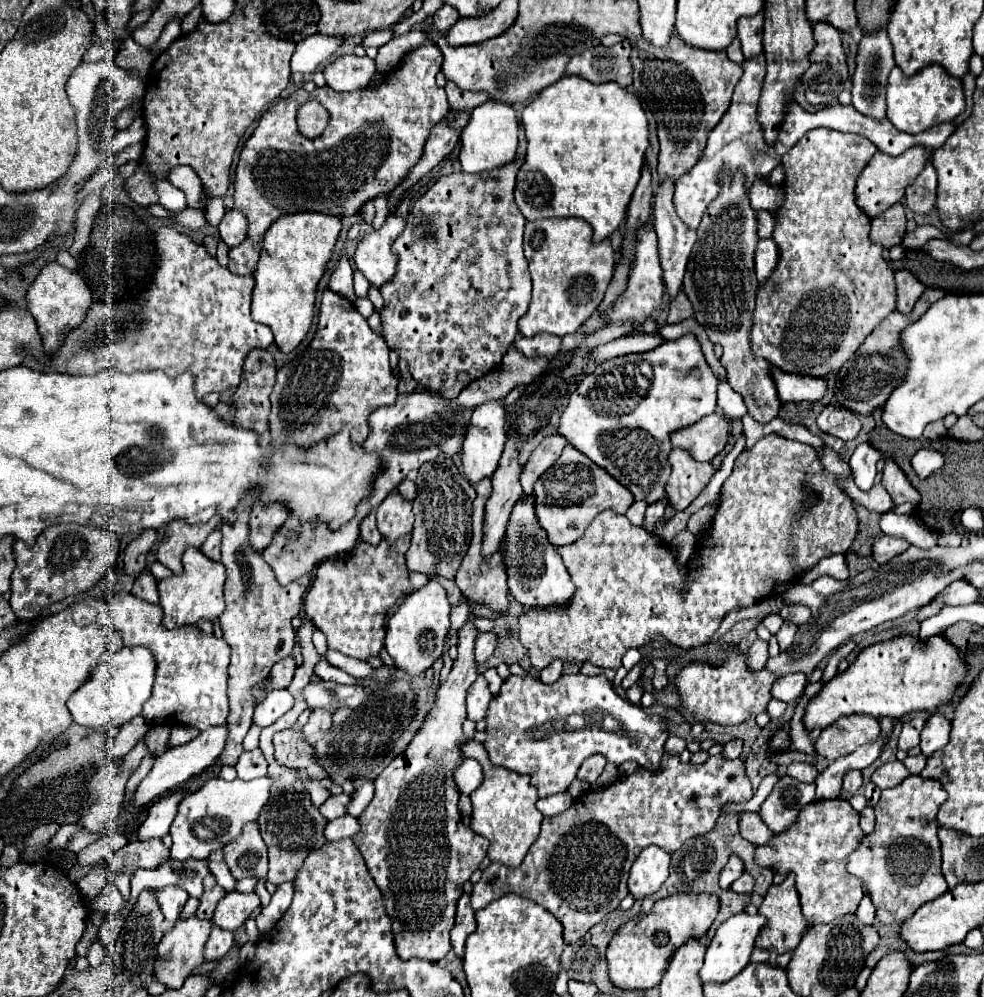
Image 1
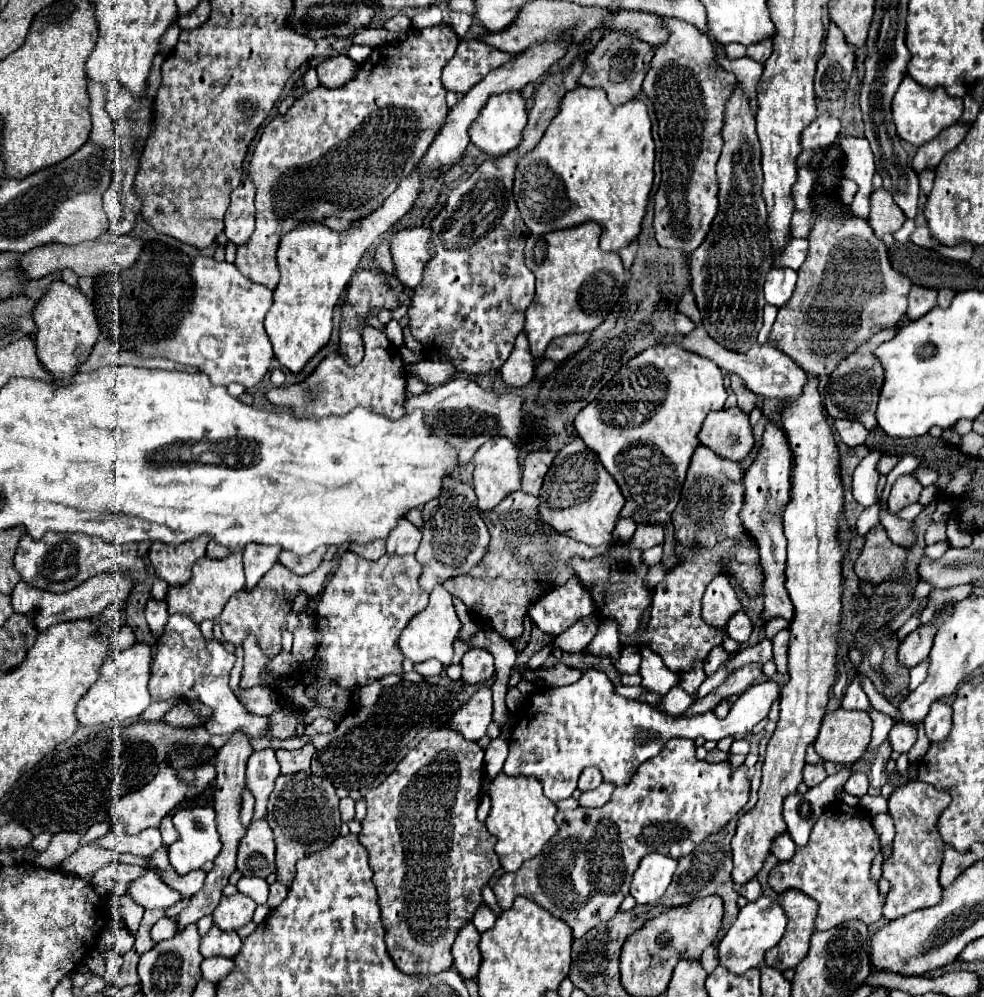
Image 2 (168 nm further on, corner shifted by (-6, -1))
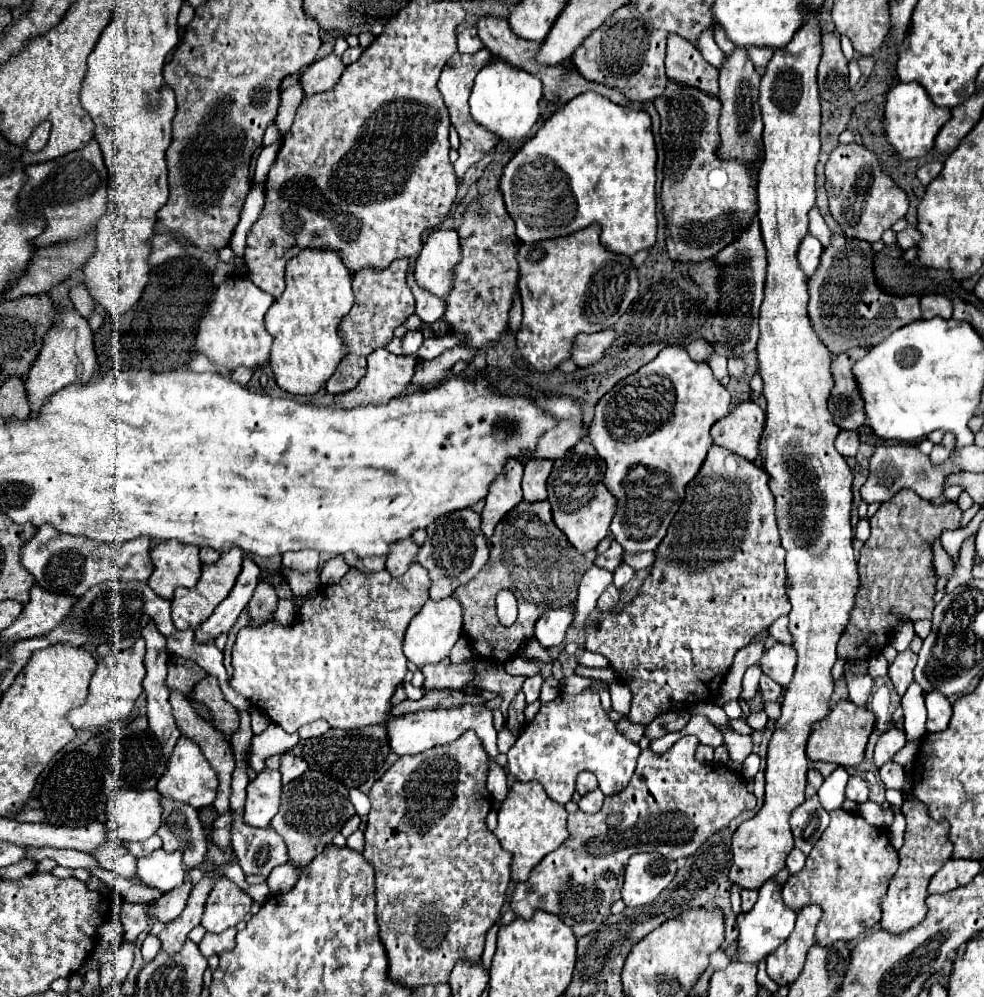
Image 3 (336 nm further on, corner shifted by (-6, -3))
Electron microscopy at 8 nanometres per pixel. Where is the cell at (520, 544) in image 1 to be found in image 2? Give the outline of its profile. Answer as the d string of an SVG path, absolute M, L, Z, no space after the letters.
M569 578L561 586L549 586L545 596L537 596L527 614L545 634L559 636L577 620L591 616L593 612L595 604L591 594L579 584L577 578Z

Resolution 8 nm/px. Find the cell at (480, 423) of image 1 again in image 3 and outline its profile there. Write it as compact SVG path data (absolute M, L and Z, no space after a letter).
M513 460L513 462L507 462L505 474L501 474L501 478L497 478L489 488L489 494L485 498L485 506L481 512L481 530L485 538L491 538L497 522L523 500L521 478L523 478L523 466L517 460Z

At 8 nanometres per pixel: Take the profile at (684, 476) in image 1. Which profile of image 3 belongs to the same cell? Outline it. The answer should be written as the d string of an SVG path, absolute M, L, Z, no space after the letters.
M711 446L707 460L703 462L699 474L687 484L685 500L679 506L679 510L667 530L667 536L661 540L661 544L655 550L655 562L649 572L649 578L641 584L639 594L621 612L603 614L599 620L593 620L589 626L585 626L585 648L589 652L597 652L597 654L605 656L609 660L609 668L617 674L619 682L629 686L629 690L633 694L633 702L631 702L631 712L629 712L627 720L633 724L647 726L653 718L673 710L673 706L677 706L679 702L683 702L683 706L695 706L695 704L705 704L705 702L713 704L719 696L719 690L721 690L719 686L723 684L723 680L733 664L735 654L741 648L745 648L747 644L751 644L755 636L765 632L783 614L789 614L785 550L779 542L779 532L777 532L777 524L775 524L775 502L773 502L773 494L769 490L769 476L765 474L763 468L757 468L753 462L729 452L727 448Z

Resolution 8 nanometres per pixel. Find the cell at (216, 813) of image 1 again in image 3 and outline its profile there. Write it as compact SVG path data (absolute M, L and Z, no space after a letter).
M155 850L149 856L137 858L137 874L135 878L155 890L167 892L173 886L183 882L183 862L181 852L165 852Z

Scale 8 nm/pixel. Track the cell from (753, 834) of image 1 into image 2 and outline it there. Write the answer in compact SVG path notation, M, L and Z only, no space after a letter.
M783 832L781 836L777 836L777 840L773 840L773 852L771 852L777 860L789 860L795 854L795 842L791 840L789 832Z

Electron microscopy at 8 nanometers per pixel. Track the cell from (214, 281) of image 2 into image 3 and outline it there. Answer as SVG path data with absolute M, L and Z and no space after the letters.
M233 276L225 280L219 286L209 312L199 324L197 350L205 352L209 360L229 370L235 370L237 366L247 366L251 370L263 368L265 364L269 364L269 348L271 348L271 336L265 330L263 318L273 302L275 298L257 288L249 278Z

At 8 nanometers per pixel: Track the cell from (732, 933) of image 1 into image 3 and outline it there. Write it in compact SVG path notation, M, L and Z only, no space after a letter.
M775 878L767 880L761 890L759 890L759 900L753 906L753 910L749 914L739 914L737 922L739 922L739 942L737 942L737 954L741 962L761 962L763 958L767 958L773 950L777 950L787 936L793 932L795 926L795 918L797 914L793 910L789 910L783 902L781 896L781 884L777 884Z

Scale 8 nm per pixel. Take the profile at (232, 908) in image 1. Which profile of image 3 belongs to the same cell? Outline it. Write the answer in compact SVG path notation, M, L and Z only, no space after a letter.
M221 878L213 884L213 890L209 892L201 916L201 926L207 932L223 932L241 922L249 914L251 904L253 900L249 894L245 894L229 878Z

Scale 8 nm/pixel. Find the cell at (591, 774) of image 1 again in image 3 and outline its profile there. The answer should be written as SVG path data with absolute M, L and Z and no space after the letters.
M581 772L579 776L577 776L577 792L583 796L583 794L587 794L587 792L591 792L591 790L595 790L597 788L597 778L593 776L593 774L589 774L589 772Z

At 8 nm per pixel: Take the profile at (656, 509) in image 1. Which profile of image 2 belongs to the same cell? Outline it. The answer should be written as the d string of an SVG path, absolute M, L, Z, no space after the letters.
M643 524L643 526L637 528L633 538L635 538L633 548L647 550L647 548L663 542L663 526L659 526L659 524Z

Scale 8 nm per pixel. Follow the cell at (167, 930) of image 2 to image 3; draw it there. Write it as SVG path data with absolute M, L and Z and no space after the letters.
M147 936L143 940L143 958L145 958L145 962L151 962L157 956L159 950L161 950L161 942L159 942L157 936Z

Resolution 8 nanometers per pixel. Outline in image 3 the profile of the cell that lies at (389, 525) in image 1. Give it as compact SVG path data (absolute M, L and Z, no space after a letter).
M411 538L391 544L391 552L387 554L387 570L393 576L405 574L409 570L409 566L415 562L417 552L419 552L419 546Z

